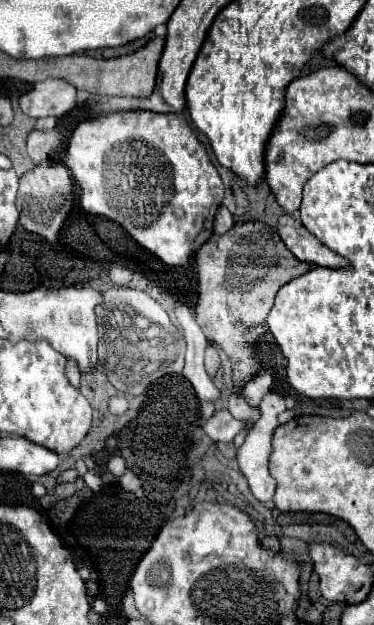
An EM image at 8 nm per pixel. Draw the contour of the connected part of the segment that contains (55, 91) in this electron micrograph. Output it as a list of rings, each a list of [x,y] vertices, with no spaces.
[[[45,79],[21,97],[21,109],[29,117],[63,117],[77,105],[77,89],[63,79]]]

